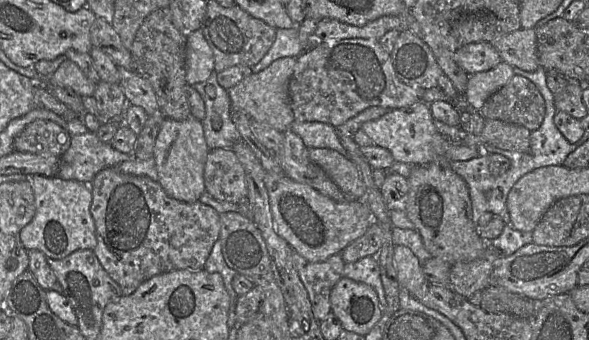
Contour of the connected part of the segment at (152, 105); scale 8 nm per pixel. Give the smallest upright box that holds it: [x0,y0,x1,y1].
[118,67,160,116]

